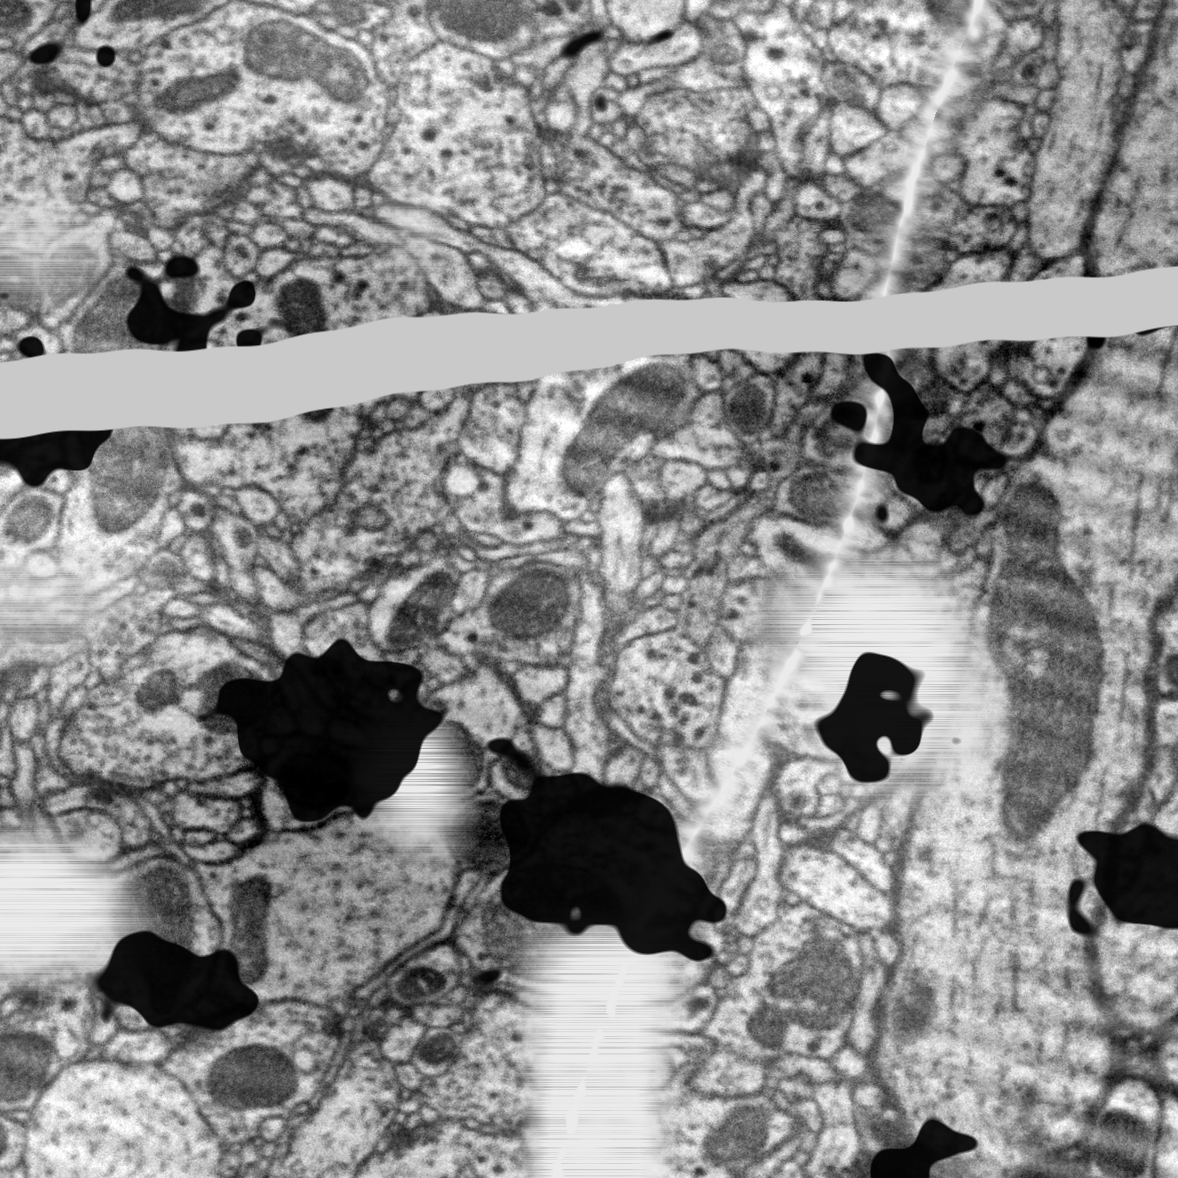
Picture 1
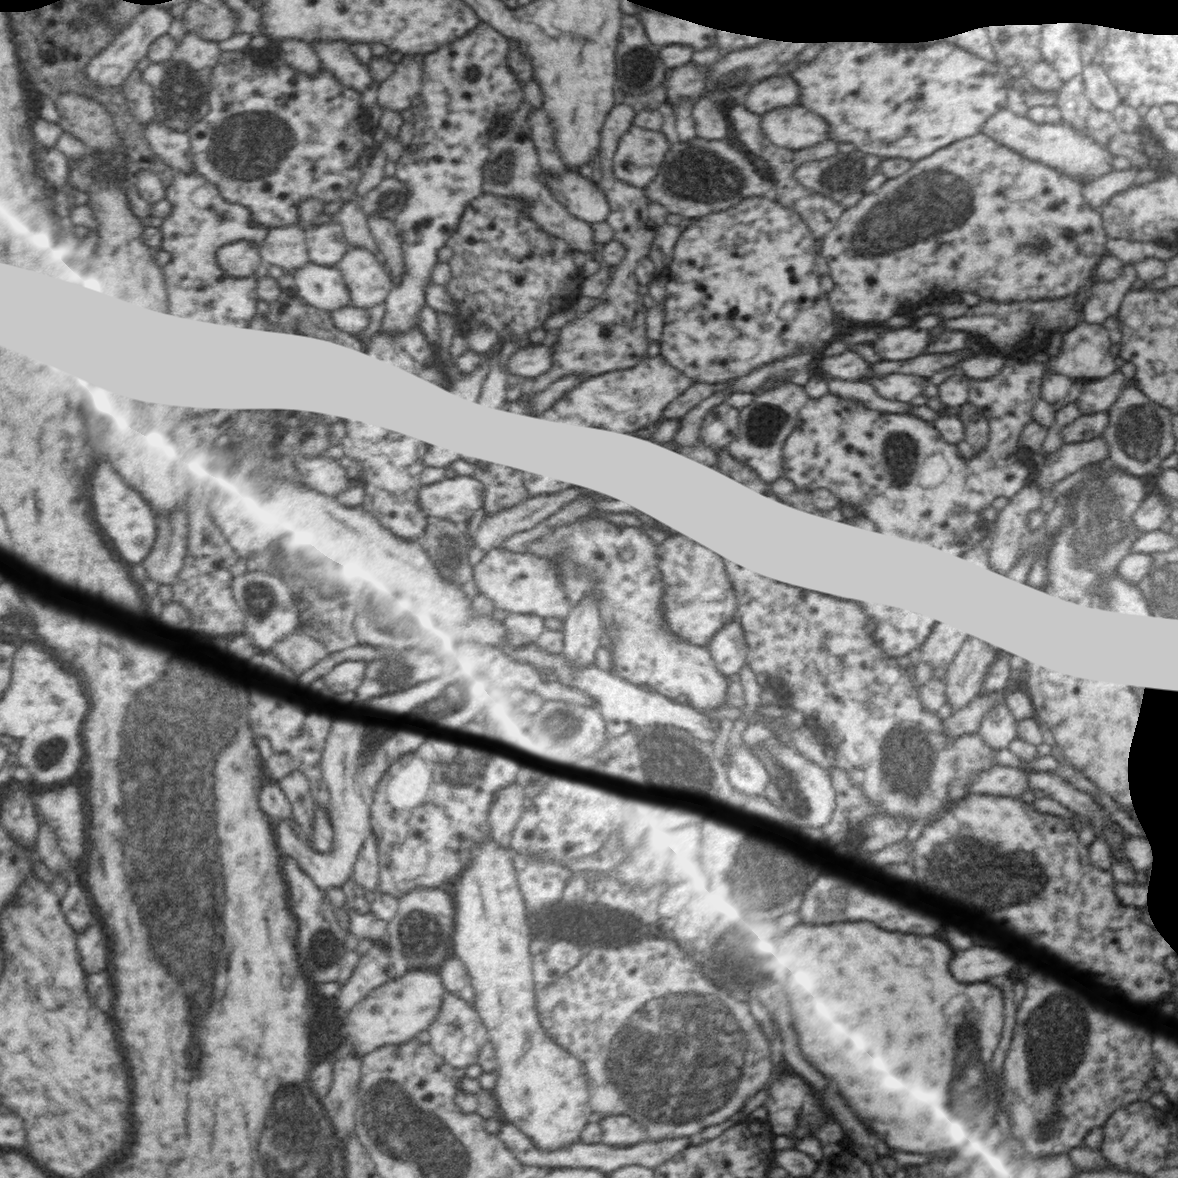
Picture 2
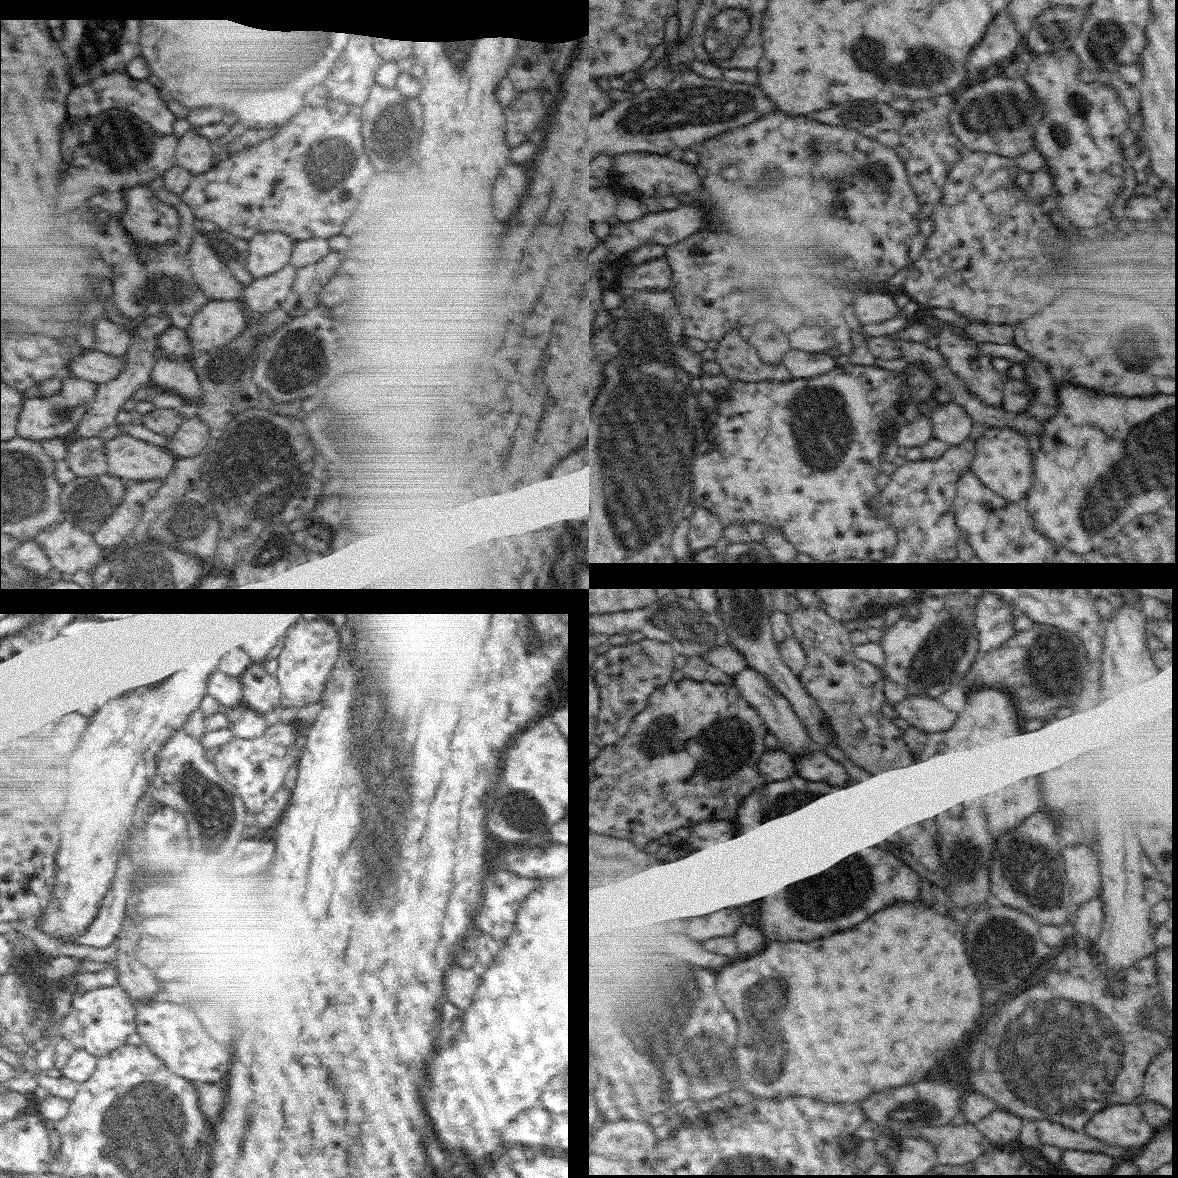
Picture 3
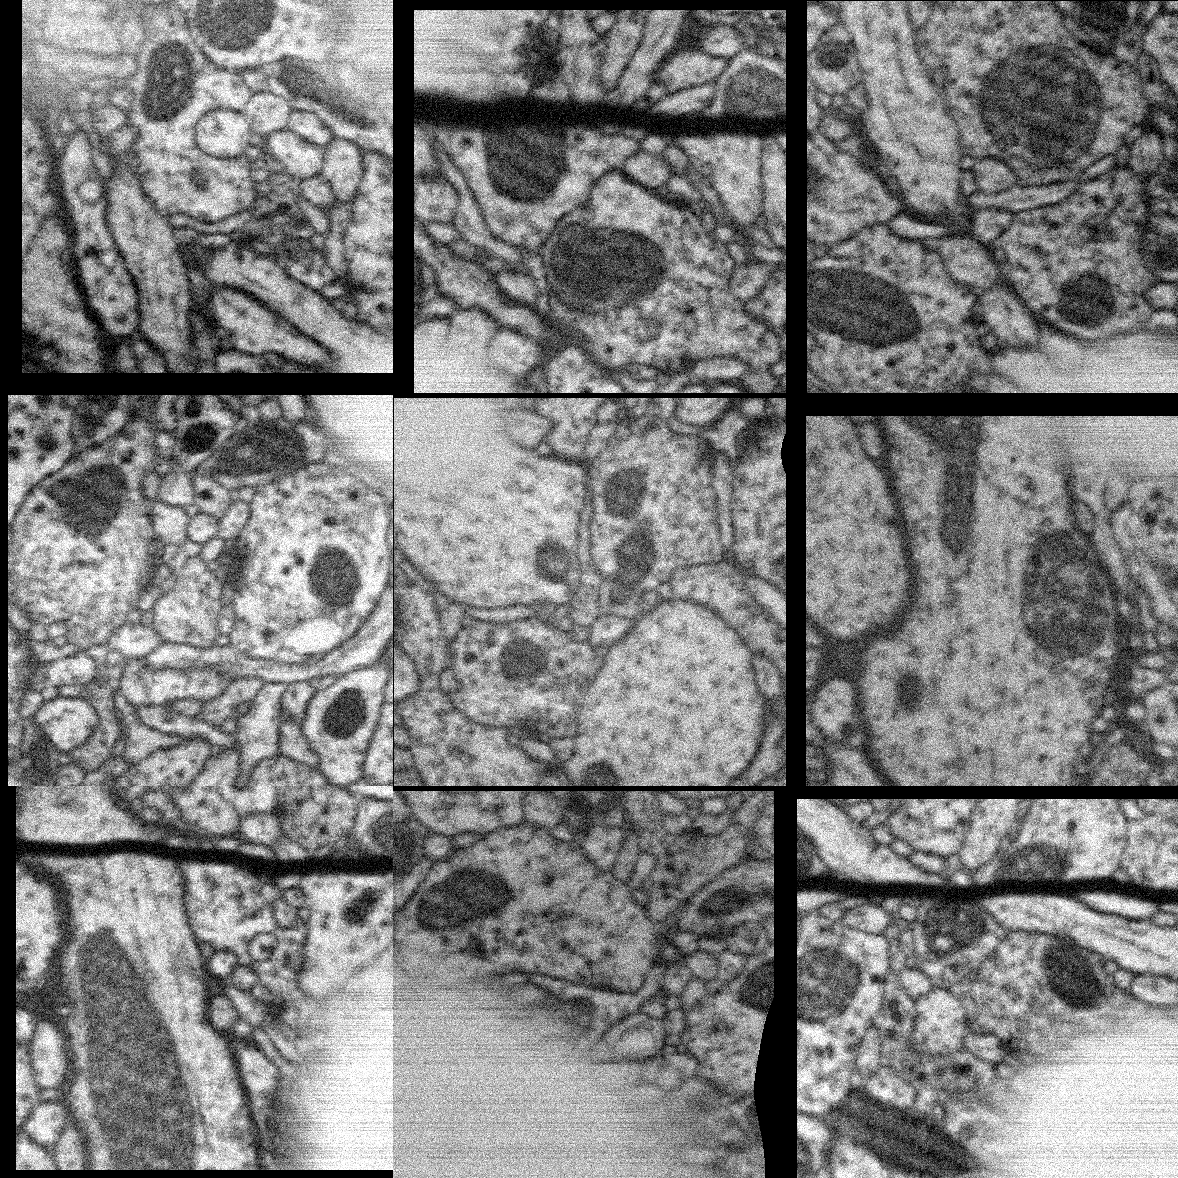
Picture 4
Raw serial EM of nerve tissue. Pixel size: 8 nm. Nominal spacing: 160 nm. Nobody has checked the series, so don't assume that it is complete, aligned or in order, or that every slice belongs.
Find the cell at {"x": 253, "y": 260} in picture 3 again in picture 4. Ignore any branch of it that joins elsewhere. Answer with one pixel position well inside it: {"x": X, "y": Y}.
{"x": 306, "y": 125}

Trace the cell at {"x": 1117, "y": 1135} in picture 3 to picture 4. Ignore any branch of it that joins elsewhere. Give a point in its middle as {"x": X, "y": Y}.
{"x": 991, "y": 176}

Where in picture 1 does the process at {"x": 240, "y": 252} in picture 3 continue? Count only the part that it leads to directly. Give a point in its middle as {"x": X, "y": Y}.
{"x": 842, "y": 82}

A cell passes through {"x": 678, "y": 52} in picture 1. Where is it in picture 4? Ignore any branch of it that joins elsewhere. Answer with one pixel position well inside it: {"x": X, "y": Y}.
{"x": 176, "y": 489}

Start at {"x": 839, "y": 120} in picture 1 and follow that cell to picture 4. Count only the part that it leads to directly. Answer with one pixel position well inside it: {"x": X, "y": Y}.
{"x": 343, "y": 167}

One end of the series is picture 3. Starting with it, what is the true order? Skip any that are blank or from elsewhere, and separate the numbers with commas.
3, 1, 2, 4

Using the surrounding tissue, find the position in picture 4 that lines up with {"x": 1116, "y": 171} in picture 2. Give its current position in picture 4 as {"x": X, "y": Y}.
{"x": 668, "y": 875}

